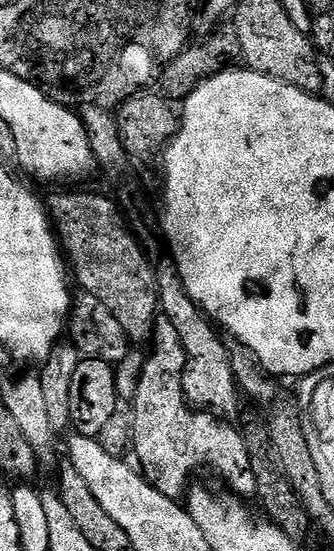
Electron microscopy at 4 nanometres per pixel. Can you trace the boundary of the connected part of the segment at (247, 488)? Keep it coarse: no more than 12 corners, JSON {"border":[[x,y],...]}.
{"border":[[157,320],[131,399],[131,452],[180,501],[210,468],[256,497],[244,435],[185,402],[185,351]]}

